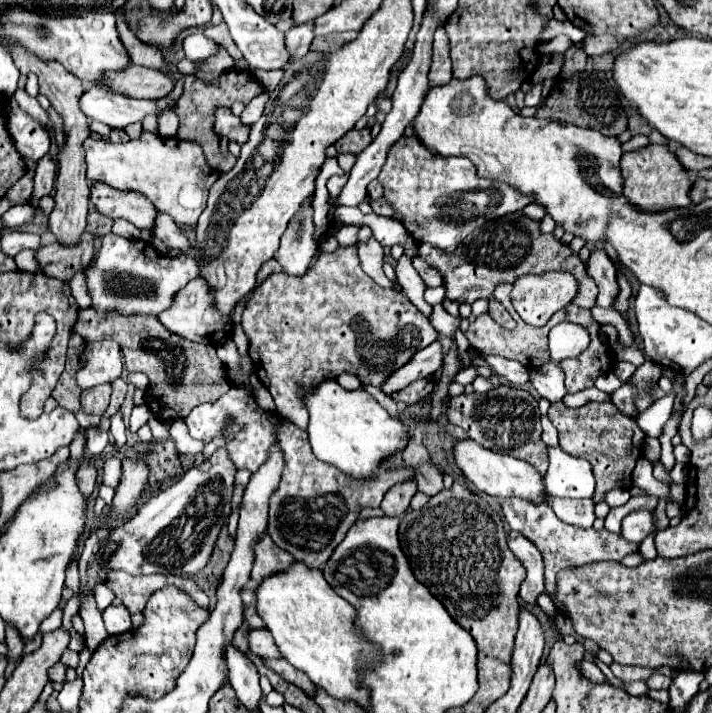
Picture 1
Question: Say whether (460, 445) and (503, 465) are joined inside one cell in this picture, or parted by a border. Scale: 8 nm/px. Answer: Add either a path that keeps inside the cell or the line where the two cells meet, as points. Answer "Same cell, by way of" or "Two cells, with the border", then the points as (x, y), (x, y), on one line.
Same cell, by way of (482, 459)

